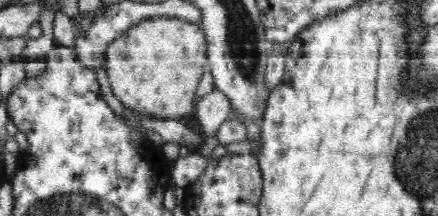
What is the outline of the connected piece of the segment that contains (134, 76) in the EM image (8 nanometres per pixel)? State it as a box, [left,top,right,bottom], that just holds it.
[105,17,208,121]

